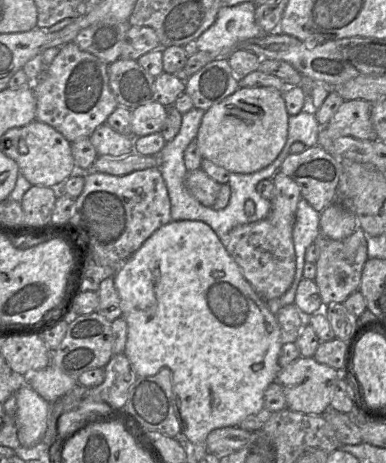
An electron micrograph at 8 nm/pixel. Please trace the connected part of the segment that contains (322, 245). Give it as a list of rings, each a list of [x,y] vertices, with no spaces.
[[[358,227],[350,236],[342,240],[333,240],[320,232],[314,241],[319,247],[319,257],[315,262],[314,279],[324,306],[330,303],[343,303],[355,291],[359,291],[362,270],[368,260],[366,233]]]

